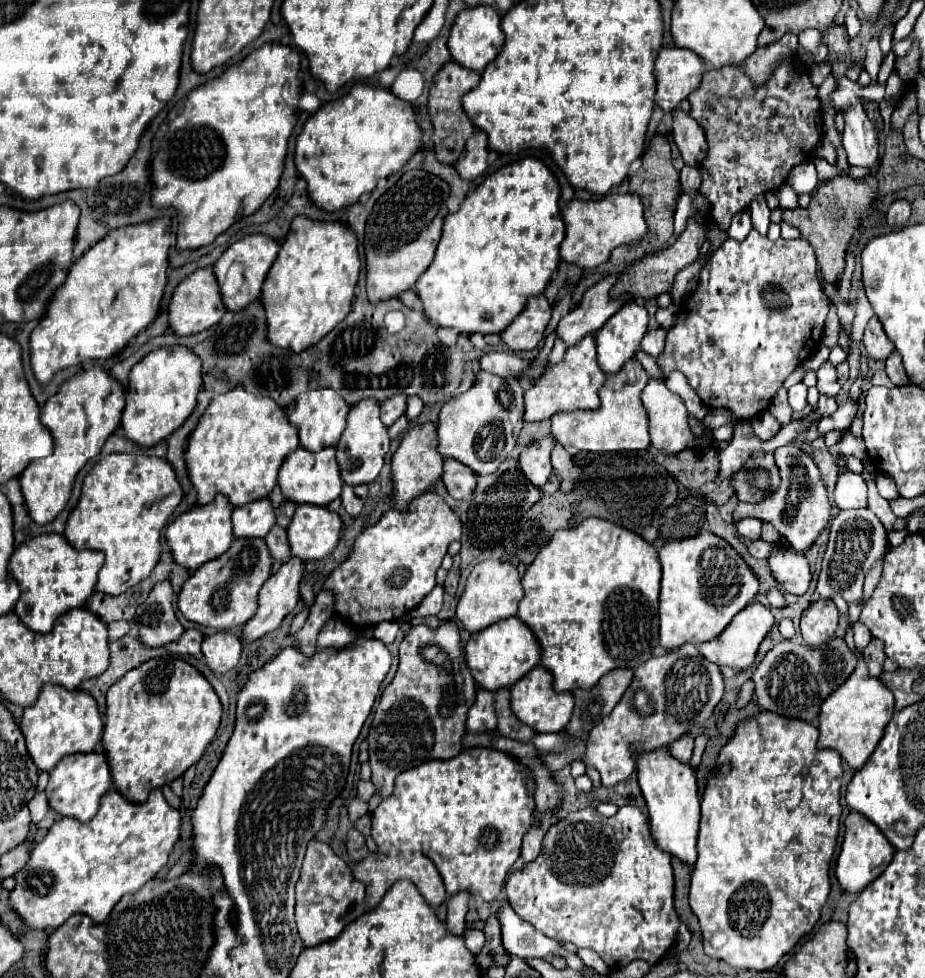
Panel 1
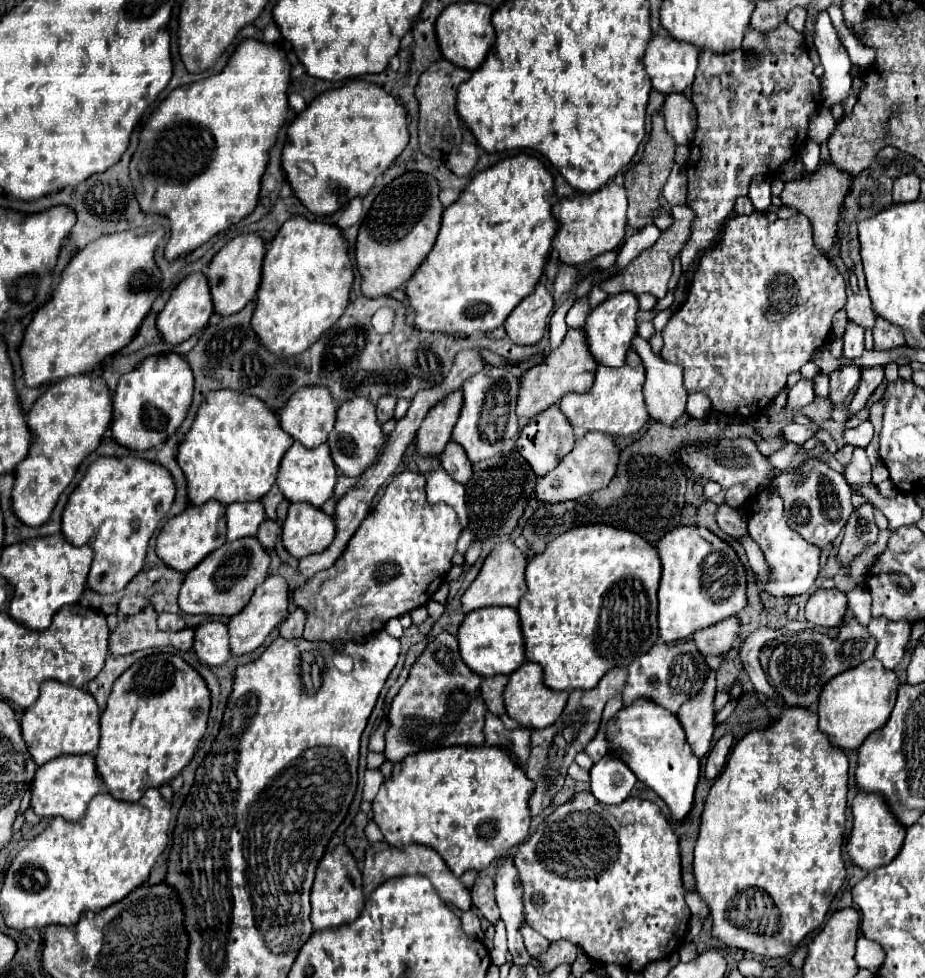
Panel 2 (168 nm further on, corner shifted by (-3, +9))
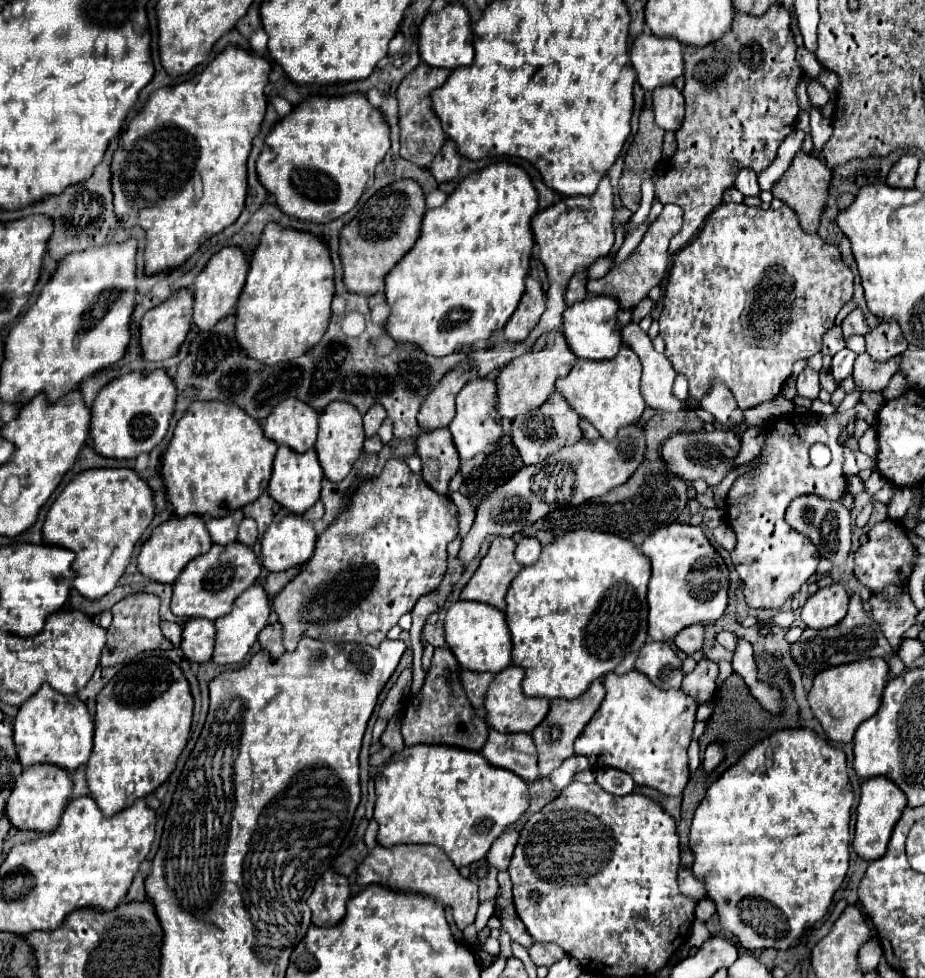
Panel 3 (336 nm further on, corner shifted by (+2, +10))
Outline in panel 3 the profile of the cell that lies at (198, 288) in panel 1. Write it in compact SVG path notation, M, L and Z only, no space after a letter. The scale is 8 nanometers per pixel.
M179 290L171 294L167 302L145 312L145 316L141 318L141 338L139 338L143 358L157 362L175 356L191 328L191 316L193 316L193 294L189 290Z

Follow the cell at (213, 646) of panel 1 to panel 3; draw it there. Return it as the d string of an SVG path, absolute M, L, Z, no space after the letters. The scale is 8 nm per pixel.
M191 618L183 626L181 650L189 662L209 662L213 656L215 644L215 626L205 618Z

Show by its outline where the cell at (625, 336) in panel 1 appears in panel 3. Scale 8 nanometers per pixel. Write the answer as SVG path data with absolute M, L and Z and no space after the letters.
M589 296L563 312L563 336L577 358L585 360L611 360L621 348L621 328L617 324L617 300L609 296Z

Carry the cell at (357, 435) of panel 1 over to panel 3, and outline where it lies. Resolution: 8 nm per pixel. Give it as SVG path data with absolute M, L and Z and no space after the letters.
M331 402L319 416L319 434L317 434L317 442L315 442L315 452L319 458L319 464L323 468L323 476L331 482L341 482L353 462L359 458L361 450L363 450L363 442L365 442L365 434L363 434L363 416L357 412L355 406L347 404L347 402Z

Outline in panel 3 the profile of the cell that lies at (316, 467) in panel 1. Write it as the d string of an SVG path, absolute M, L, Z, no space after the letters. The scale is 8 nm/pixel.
M279 446L277 454L275 454L275 460L273 460L273 476L269 480L267 494L277 504L281 504L283 508L291 510L293 514L303 514L305 510L309 510L319 500L321 480L323 480L323 470L319 466L315 450L309 450L309 452L303 452L303 454L295 454L295 452L291 452L291 448Z

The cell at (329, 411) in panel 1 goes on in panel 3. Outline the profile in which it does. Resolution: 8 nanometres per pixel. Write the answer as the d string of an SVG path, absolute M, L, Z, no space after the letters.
M287 398L263 420L263 434L277 446L287 446L301 454L315 446L317 422L319 412L297 398Z

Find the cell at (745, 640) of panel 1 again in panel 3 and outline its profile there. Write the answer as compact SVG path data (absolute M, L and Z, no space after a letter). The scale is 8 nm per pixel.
M695 624L695 626L685 628L683 632L679 632L679 636L675 636L673 644L675 644L681 652L685 652L687 656L691 656L691 654L695 654L695 652L701 650L701 646L703 646L703 636L705 636L705 628L703 628L701 624Z

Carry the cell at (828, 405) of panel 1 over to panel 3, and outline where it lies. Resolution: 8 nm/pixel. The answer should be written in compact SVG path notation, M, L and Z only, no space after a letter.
M847 346L833 356L831 372L833 372L833 376L835 376L837 382L841 382L843 378L847 378L847 376L853 372L853 362L855 362L855 358L857 358L857 354L855 354L853 350L849 350Z

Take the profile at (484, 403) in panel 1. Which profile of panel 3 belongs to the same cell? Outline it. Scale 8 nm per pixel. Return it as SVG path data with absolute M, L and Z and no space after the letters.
M471 380L463 386L463 390L457 394L457 414L449 424L449 430L453 434L453 442L457 448L457 454L461 460L473 458L475 454L483 452L485 446L497 442L503 434L501 430L501 418L495 408L495 394L497 386L493 380Z

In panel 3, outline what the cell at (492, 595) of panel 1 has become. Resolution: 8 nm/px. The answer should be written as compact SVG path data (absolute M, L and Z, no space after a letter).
M497 536L491 542L487 556L481 560L477 572L461 592L461 600L483 602L499 610L505 608L505 594L511 580L523 568L515 560L515 542L511 538Z

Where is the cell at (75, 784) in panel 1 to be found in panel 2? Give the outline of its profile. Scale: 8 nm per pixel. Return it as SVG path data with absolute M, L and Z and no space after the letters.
M94 755L84 757L56 757L46 765L40 765L32 783L32 809L42 817L64 817L68 821L80 821L94 795L102 791L102 779L96 771Z

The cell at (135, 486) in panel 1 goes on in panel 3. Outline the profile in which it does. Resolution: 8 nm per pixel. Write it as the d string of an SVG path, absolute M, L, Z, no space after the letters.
M91 468L77 474L55 498L43 524L43 544L75 552L73 588L89 600L109 594L123 576L135 542L153 520L153 492L127 468Z

